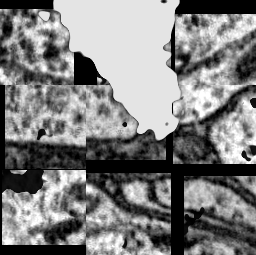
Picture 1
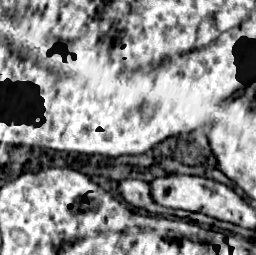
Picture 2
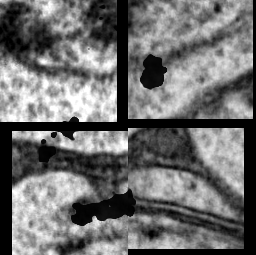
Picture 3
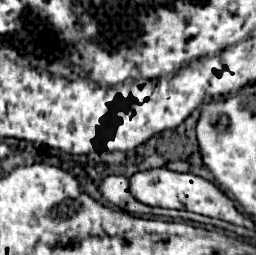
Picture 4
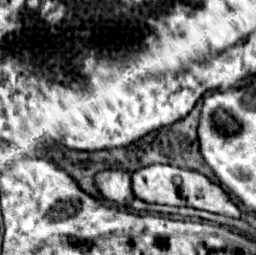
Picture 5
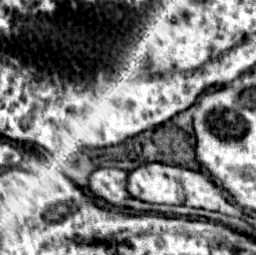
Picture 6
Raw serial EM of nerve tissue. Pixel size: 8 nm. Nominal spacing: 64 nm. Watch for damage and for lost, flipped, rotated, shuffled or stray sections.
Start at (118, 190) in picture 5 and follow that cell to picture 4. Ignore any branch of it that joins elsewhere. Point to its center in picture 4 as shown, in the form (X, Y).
(117, 189)

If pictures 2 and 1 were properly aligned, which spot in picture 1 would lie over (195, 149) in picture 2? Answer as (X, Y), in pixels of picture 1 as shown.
(191, 141)

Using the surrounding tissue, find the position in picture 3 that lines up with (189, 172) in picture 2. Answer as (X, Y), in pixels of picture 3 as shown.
(171, 164)

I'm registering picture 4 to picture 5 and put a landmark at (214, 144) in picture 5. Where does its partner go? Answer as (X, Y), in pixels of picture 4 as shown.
(210, 147)

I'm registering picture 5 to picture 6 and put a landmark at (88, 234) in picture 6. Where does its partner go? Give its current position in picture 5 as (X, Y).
(87, 236)

